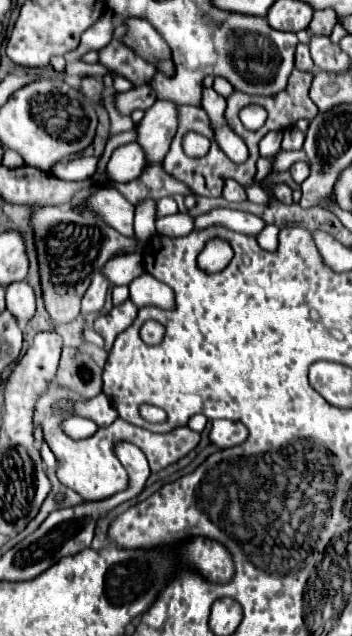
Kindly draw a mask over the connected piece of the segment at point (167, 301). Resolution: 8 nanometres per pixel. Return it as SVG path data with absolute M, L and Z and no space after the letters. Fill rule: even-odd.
M142 274L130 284L130 298L136 306L156 304L160 308L174 308L174 292L150 274Z

